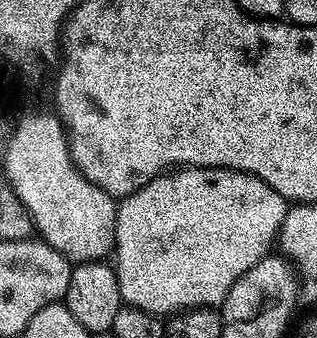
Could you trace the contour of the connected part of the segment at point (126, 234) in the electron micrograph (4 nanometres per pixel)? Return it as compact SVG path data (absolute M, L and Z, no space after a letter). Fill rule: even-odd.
M191 166L181 167L179 170L168 170L159 176L155 176L149 184L142 186L134 194L123 197L119 201L116 210L116 247L114 249L114 267L120 298L125 305L152 312L155 316L164 318L169 314L178 314L190 308L203 306L219 306L224 303L226 294L230 294L230 286L250 270L264 256L273 251L277 241L279 229L284 221L289 201L285 200L278 190L274 190L262 178L251 176L248 172L236 172L233 168L194 168Z

